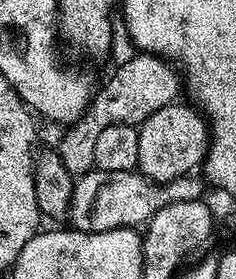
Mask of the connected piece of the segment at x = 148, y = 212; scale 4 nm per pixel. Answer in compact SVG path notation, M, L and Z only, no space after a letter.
M94 167L90 172L75 178L76 186L70 199L67 220L71 228L83 233L140 227L170 203L201 200L205 196L206 185L199 176L197 177L189 175L168 181L164 185L157 185L155 181L143 177L136 169L102 171Z

